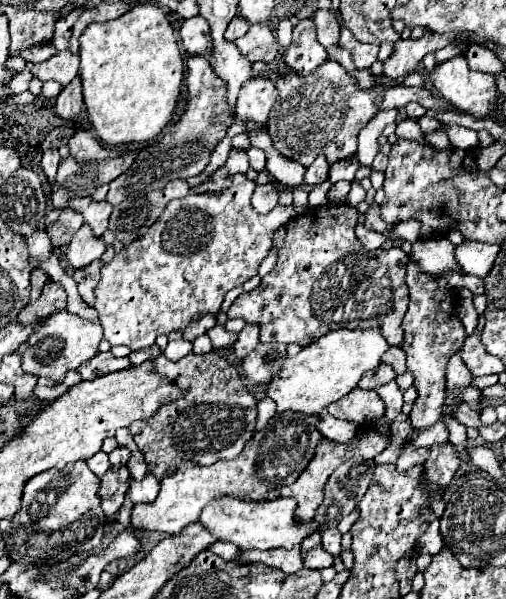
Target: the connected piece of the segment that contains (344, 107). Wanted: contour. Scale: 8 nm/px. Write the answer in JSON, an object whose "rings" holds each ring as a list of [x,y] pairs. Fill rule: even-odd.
{"rings":[[[326,60],[318,70],[302,76],[296,72],[288,72],[276,82],[278,102],[274,102],[266,128],[274,142],[274,148],[290,158],[300,162],[302,166],[310,166],[316,156],[326,156],[328,164],[334,164],[344,158],[352,158],[358,146],[358,132],[386,108],[400,108],[408,102],[418,102],[424,108],[436,112],[458,112],[444,98],[434,96],[426,88],[408,88],[408,86],[384,86],[378,84],[372,90],[360,90],[356,80],[346,74],[346,70],[334,62]]]}

